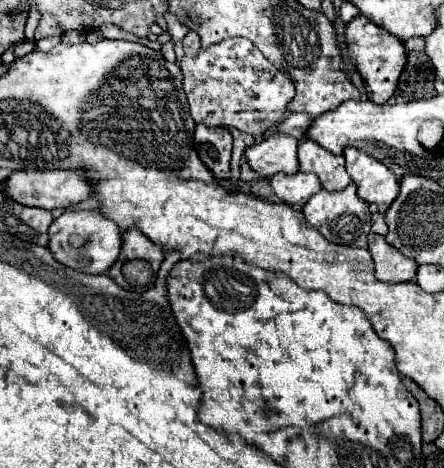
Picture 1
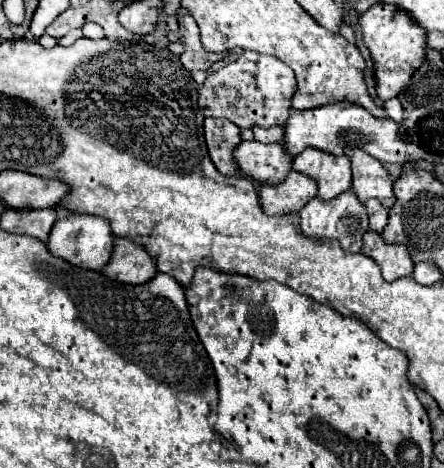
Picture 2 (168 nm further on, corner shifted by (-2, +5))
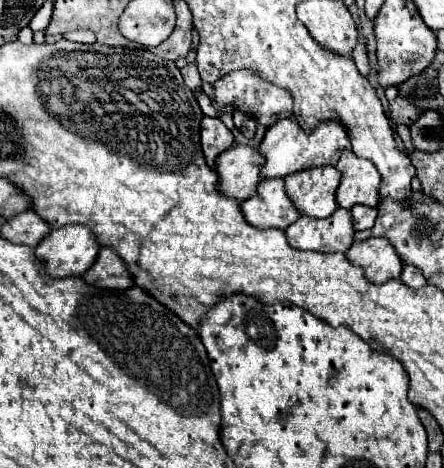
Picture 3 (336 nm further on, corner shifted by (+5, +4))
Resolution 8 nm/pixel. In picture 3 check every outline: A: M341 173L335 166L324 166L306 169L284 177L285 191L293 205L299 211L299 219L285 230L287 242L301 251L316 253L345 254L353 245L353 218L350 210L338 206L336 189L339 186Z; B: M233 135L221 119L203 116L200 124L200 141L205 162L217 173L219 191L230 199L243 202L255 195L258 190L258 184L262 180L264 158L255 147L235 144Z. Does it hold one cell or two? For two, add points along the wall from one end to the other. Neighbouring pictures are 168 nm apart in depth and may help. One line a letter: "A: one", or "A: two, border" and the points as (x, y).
A: two, border (338, 206), (331, 214), (323, 217), (300, 216)
B: two, border (234, 145), (227, 148), (214, 161), (214, 170)

